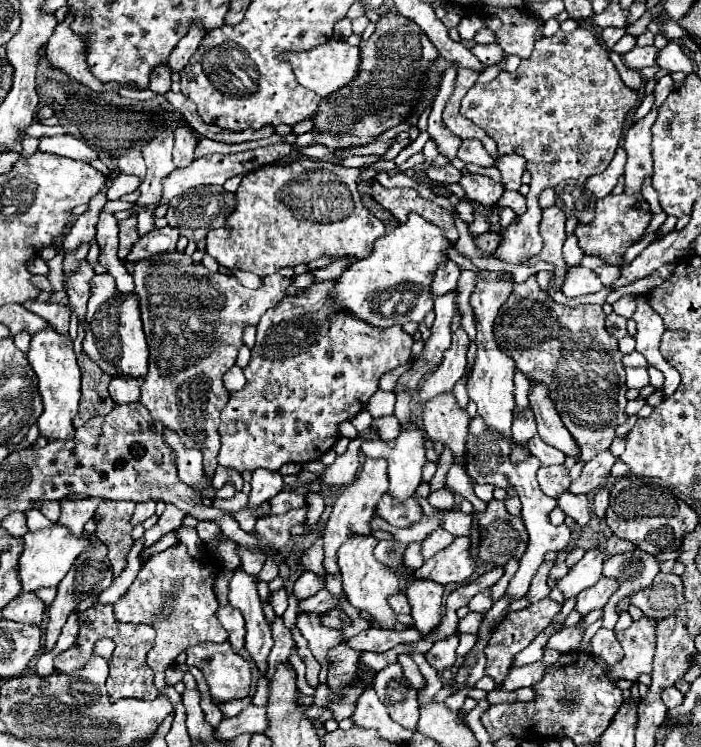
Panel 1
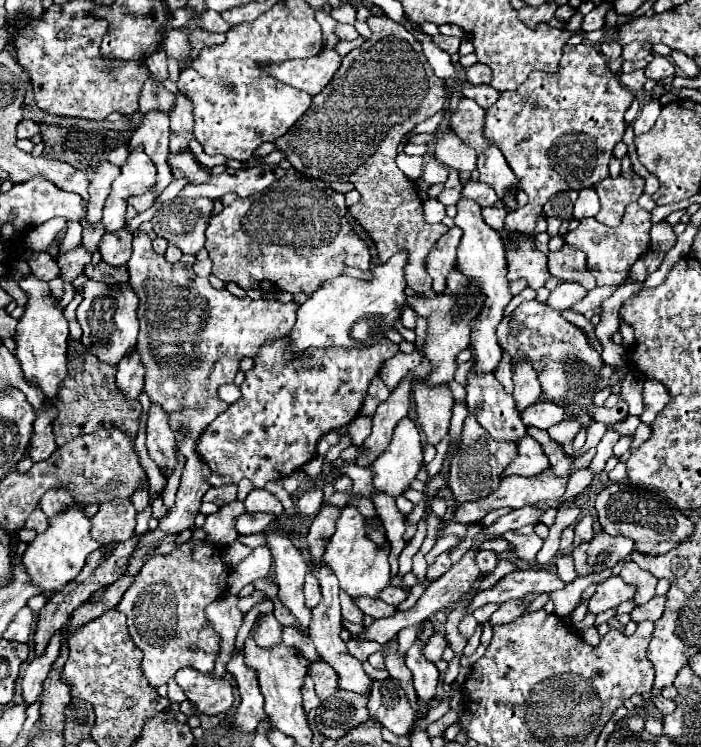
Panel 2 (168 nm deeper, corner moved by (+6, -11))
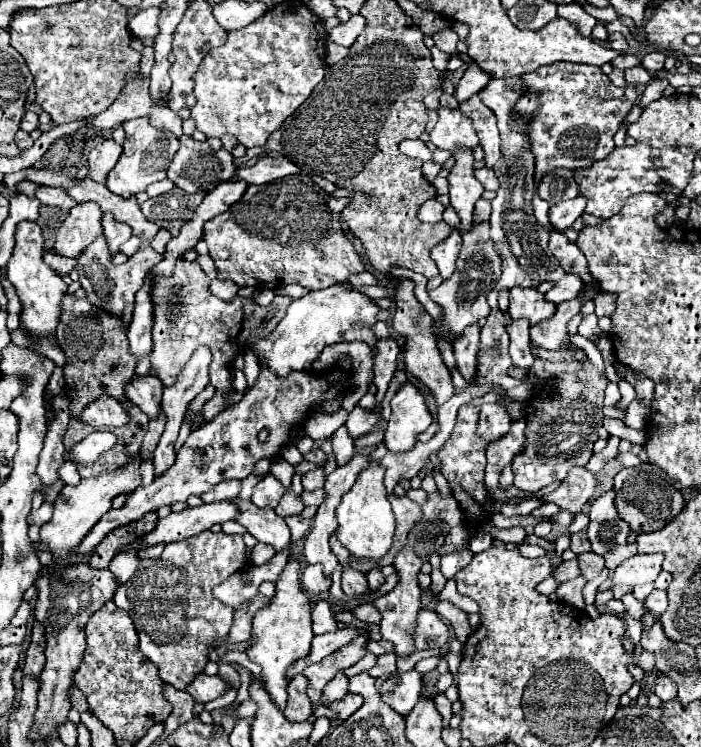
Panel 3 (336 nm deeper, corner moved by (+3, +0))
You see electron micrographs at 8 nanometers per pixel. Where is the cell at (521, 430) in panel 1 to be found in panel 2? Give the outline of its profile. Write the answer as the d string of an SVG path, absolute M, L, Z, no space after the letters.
M475 372L467 374L467 382L465 382L465 392L467 392L467 408L469 412L477 418L477 422L495 438L495 440L513 440L517 442L519 438L523 438L527 434L525 424L521 422L519 410L515 406L515 400L511 394L507 394L503 390L503 386L497 382L497 378L489 372L485 372L483 376L475 376Z

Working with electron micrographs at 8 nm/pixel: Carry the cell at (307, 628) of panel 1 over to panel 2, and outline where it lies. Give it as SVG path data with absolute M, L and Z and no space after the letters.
M269 524L263 530L267 538L267 548L273 554L273 562L277 566L277 586L279 586L279 600L291 614L297 618L297 632L301 636L309 636L309 620L311 610L305 606L303 598L303 580L307 574L307 564L301 552L293 546L291 538L279 528L279 524Z

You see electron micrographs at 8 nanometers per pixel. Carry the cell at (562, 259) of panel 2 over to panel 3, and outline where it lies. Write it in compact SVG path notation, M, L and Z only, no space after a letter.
M550 231L550 251L552 255L558 259L560 267L566 271L566 273L576 273L580 275L580 279L584 283L590 283L594 281L590 271L588 271L588 261L584 257L584 253L578 249L576 243L568 241L562 233L558 231Z

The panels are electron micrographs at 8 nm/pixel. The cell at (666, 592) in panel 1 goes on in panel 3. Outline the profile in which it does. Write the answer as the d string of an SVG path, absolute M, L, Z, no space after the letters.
M654 589L654 591L652 591L648 597L646 597L646 601L644 601L644 607L646 607L648 611L656 613L656 615L662 615L662 613L666 611L666 607L668 607L666 591L658 591L658 589Z

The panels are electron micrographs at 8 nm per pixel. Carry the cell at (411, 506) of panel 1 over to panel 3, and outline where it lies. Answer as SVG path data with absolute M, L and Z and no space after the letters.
M344 425L332 435L332 447L334 447L334 457L336 457L338 465L346 465L352 459L354 439L348 435Z

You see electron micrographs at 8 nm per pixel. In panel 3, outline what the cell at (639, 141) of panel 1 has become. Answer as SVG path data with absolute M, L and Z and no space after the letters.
M654 77L648 85L646 85L646 89L644 89L644 93L642 93L642 97L640 97L640 109L644 109L648 103L652 103L652 101L656 101L656 99L660 99L662 97L662 91L668 87L668 81L666 79L658 79L658 77Z

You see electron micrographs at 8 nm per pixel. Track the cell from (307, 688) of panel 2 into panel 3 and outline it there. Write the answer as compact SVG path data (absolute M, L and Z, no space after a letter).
M304 673L290 681L290 705L284 709L288 721L306 721L312 715L312 701L306 693L308 677Z

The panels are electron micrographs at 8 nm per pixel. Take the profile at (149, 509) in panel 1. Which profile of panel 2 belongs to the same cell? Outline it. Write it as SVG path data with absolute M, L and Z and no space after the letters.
M147 484L147 488L139 488L139 492L135 492L135 496L131 496L131 502L137 508L137 512L145 510L145 506L149 504L149 484Z

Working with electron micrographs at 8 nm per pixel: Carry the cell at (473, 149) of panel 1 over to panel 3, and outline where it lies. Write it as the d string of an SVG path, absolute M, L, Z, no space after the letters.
M440 107L438 123L430 133L430 141L438 149L446 149L452 155L460 149L474 149L478 145L478 135L474 133L472 121L458 111Z

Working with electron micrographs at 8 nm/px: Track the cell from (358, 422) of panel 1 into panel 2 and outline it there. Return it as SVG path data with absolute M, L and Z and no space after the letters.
M405 416L397 426L387 450L371 464L375 472L375 488L389 494L401 496L403 490L415 480L423 464L421 436L415 420Z

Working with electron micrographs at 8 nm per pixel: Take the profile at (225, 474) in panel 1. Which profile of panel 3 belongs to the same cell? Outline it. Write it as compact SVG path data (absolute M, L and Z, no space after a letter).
M222 481L214 485L214 489L202 493L202 501L210 503L210 501L220 501L220 499L236 499L238 491L240 491L240 481Z

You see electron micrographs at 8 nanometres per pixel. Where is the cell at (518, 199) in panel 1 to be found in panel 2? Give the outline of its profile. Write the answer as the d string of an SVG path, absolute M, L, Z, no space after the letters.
M483 208L481 212L483 212L483 220L485 220L491 228L495 228L497 232L503 228L505 216L507 216L507 212L505 212L503 208Z

